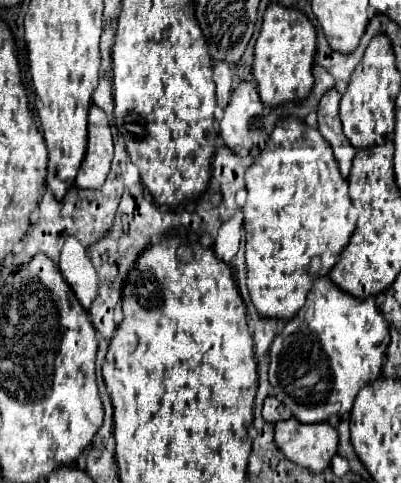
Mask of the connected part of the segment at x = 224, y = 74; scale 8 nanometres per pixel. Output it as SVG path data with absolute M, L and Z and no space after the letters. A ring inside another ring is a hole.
M219 62L213 68L213 78L217 84L217 106L223 112L229 104L229 98L231 98L231 78L233 78L231 66L227 62Z

